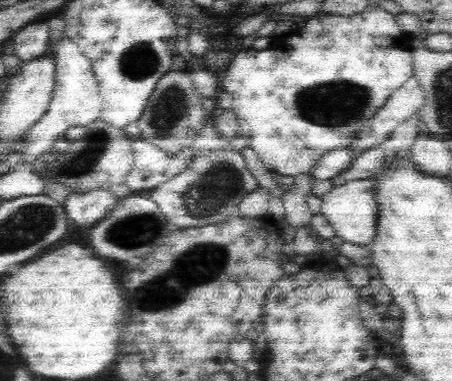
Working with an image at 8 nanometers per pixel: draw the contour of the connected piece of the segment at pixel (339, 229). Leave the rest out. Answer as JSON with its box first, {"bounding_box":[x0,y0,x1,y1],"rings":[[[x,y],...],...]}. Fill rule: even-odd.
{"bounding_box":[320,179,378,245],"rings":[[[372,179],[348,181],[335,186],[328,194],[320,199],[320,217],[328,219],[334,227],[335,235],[346,242],[369,245],[376,236],[376,222],[378,222],[378,201],[374,197],[374,183]]]}

